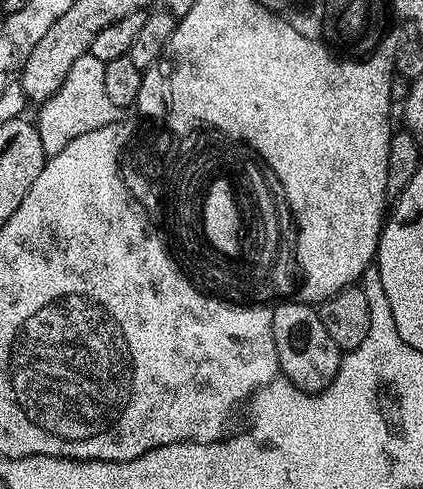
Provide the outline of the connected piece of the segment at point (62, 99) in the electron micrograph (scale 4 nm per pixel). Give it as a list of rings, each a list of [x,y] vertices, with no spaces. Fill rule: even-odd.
[[[84,55],[76,58],[72,70],[68,70],[68,78],[52,94],[52,98],[41,101],[36,117],[40,142],[44,146],[47,157],[60,154],[72,138],[80,138],[80,134],[88,134],[88,130],[100,130],[109,124],[119,123],[120,110],[112,106],[108,93],[104,90],[104,70],[106,64],[100,62],[100,58],[92,55]]]

